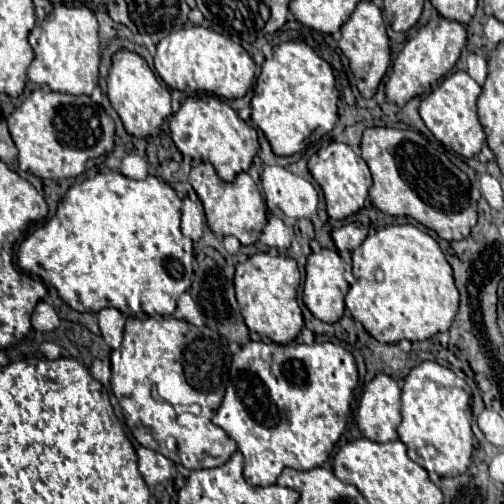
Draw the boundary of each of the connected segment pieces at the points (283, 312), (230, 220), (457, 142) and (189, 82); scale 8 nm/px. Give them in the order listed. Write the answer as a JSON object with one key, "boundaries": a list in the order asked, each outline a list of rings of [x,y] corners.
{"boundaries":[[[[265,252],[249,256],[235,268],[235,292],[241,316],[251,332],[271,338],[277,344],[289,344],[303,328],[301,308],[297,304],[299,290],[297,262],[289,256],[271,256]]],[[[201,162],[197,164],[191,174],[189,174],[189,184],[195,188],[203,208],[205,208],[205,218],[207,218],[207,224],[209,228],[213,230],[213,234],[217,236],[235,236],[241,244],[255,244],[259,240],[259,234],[263,232],[263,226],[267,224],[267,204],[261,196],[261,190],[259,186],[253,182],[253,178],[247,174],[247,172],[239,172],[235,182],[223,182],[217,174],[215,174],[215,168],[209,164],[209,162]]],[[[453,72],[449,74],[437,90],[433,90],[427,98],[421,100],[419,114],[425,126],[433,132],[433,136],[449,150],[473,158],[481,152],[485,144],[485,132],[477,116],[477,98],[481,94],[481,86],[467,74],[467,72]]],[[[191,26],[165,36],[157,44],[155,70],[161,76],[161,80],[173,90],[181,90],[189,96],[197,92],[209,92],[219,98],[235,100],[243,98],[249,90],[255,76],[255,62],[241,44],[231,42],[215,30]]]]}

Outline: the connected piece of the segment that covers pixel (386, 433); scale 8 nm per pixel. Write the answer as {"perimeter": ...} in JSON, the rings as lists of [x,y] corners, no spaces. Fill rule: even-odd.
{"perimeter":[[[377,374],[365,388],[357,424],[361,434],[373,442],[397,440],[397,426],[401,422],[401,388],[387,374]]]}

